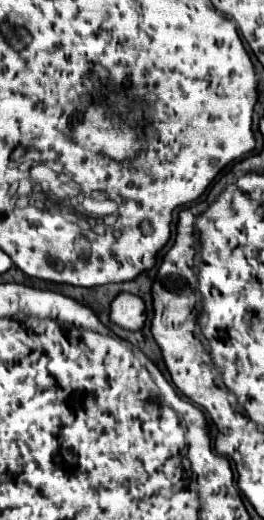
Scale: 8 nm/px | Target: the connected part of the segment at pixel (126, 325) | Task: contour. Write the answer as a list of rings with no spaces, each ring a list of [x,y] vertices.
[[[122,292],[112,302],[110,318],[120,328],[130,330],[130,332],[138,332],[138,330],[142,330],[142,326],[146,322],[146,306],[138,296]]]

